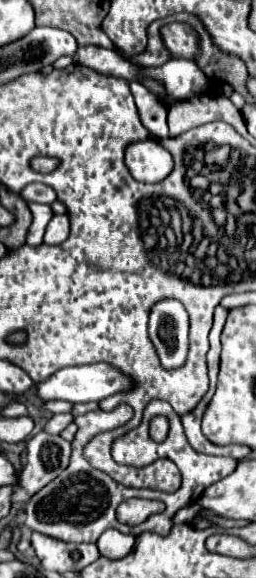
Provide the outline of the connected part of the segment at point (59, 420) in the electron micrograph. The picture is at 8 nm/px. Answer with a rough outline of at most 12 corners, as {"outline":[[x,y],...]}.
{"outline":[[70,413],[54,415],[46,423],[46,433],[62,433],[74,417]]}

